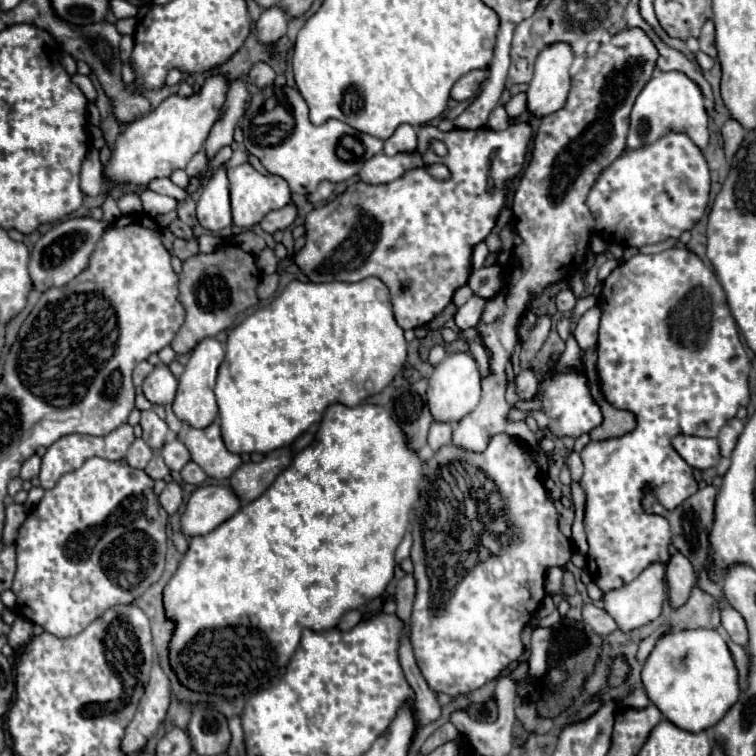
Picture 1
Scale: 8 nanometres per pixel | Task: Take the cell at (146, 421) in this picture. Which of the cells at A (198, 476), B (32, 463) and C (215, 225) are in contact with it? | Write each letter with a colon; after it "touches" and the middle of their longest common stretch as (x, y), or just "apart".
A: apart
B: apart
C: apart

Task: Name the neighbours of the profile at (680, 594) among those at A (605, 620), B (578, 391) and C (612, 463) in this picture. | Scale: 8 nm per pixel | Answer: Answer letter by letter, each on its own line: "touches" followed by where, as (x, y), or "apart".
A: apart
B: apart
C: touches (670, 556)

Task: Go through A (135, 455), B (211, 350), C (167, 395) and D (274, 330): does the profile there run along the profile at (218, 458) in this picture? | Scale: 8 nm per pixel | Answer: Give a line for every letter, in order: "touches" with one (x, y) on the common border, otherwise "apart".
A: apart
B: touches (202, 427)
C: apart
D: touches (223, 441)

